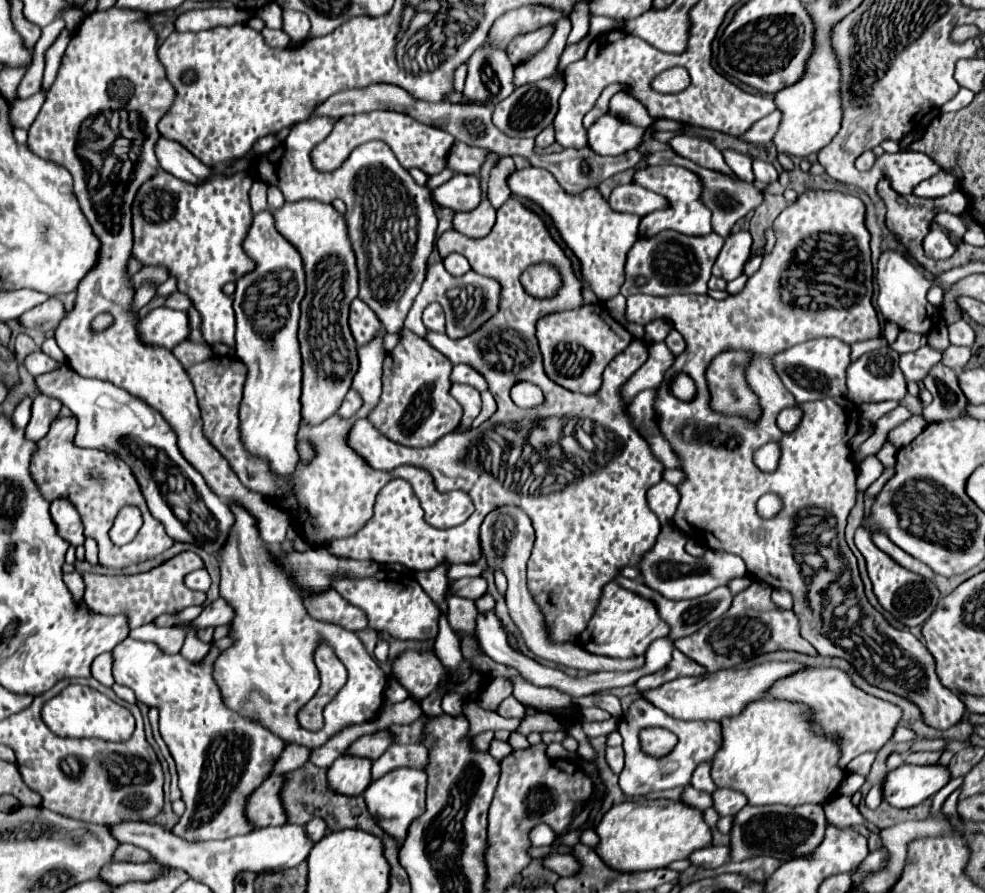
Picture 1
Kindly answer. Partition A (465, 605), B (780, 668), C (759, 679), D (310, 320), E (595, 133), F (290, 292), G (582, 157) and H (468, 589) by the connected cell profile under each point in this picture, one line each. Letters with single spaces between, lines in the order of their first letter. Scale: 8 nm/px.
A
B C
D
E
F
G
H

